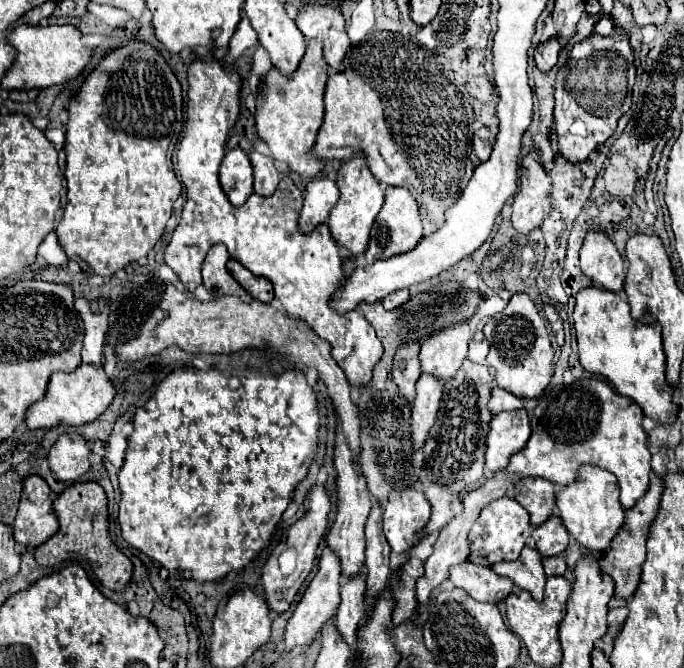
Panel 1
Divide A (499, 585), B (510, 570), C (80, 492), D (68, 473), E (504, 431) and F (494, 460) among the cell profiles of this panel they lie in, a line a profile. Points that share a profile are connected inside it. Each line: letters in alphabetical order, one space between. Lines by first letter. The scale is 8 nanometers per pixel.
A
B
C
D
E F

